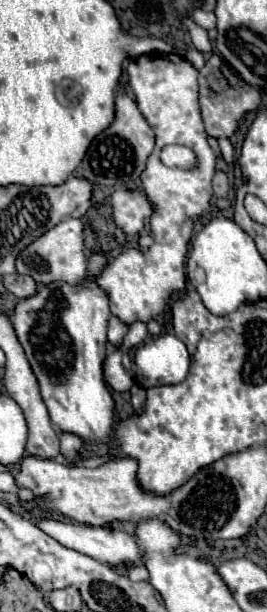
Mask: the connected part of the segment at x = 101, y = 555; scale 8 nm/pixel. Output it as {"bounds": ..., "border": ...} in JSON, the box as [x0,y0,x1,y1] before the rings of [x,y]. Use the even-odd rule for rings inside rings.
{"bounds":[38,517,142,565],"border":[[[42,517],[38,527],[48,533],[52,539],[56,539],[60,545],[74,549],[78,553],[84,553],[100,563],[108,563],[108,565],[140,565],[142,563],[142,553],[140,547],[136,543],[136,537],[126,533],[126,531],[116,531],[112,527],[92,527],[92,525],[74,525],[74,523],[66,523],[66,521],[58,521],[54,517]]]}

